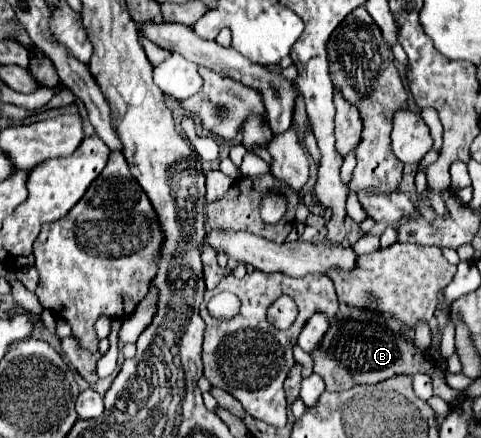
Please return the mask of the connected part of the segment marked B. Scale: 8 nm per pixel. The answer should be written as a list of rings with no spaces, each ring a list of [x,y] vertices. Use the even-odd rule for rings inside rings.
[[[355,308],[349,316],[343,316],[343,320],[335,320],[335,324],[327,330],[319,346],[311,352],[311,356],[315,358],[315,372],[321,374],[329,392],[349,390],[357,384],[379,384],[381,380],[387,380],[393,376],[401,376],[401,374],[413,376],[421,372],[421,374],[431,376],[433,392],[441,396],[445,402],[451,404],[457,396],[461,396],[461,392],[445,384],[439,368],[431,366],[431,362],[427,360],[425,350],[419,350],[411,338],[393,334],[383,324],[381,314],[373,310],[369,312],[367,308],[365,310]],[[355,332],[357,332],[357,338],[355,338]]]

